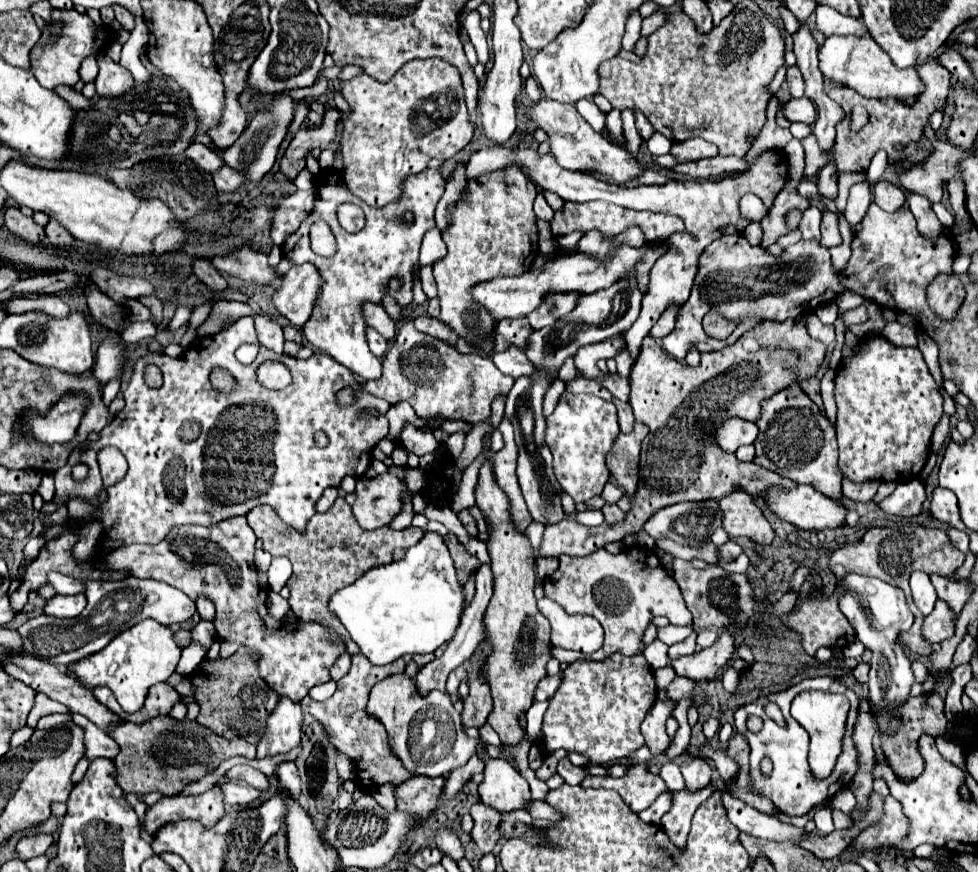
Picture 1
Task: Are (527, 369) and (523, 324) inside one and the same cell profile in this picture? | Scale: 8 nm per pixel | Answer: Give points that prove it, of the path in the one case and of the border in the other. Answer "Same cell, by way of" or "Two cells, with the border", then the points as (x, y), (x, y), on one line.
Two cells, with the border (492, 353), (504, 352), (510, 345), (517, 345), (520, 349), (523, 350)

